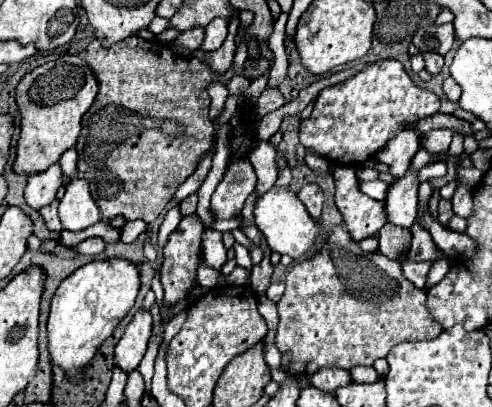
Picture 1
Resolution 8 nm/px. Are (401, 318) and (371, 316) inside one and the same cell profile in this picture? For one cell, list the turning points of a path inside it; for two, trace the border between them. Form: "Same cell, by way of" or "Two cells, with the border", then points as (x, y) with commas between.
Same cell, by way of (386, 316)

